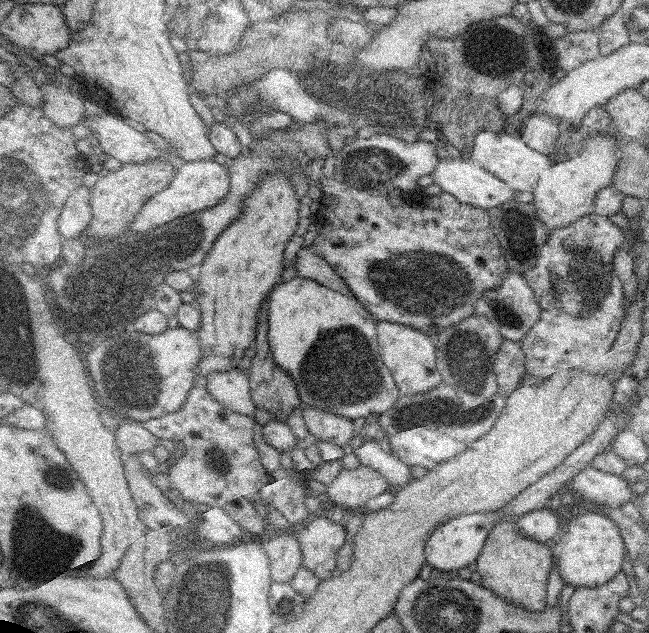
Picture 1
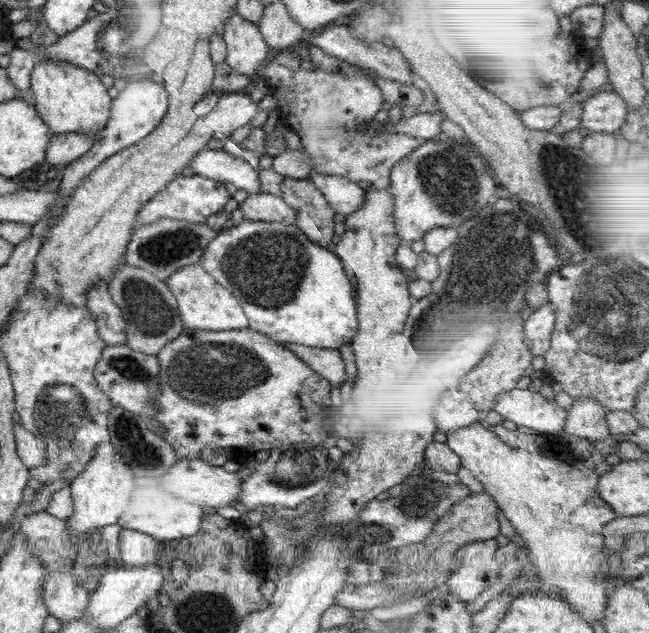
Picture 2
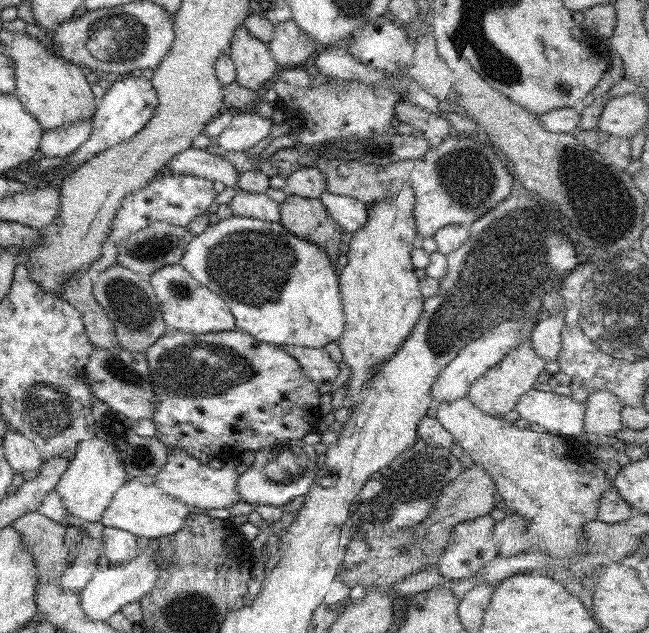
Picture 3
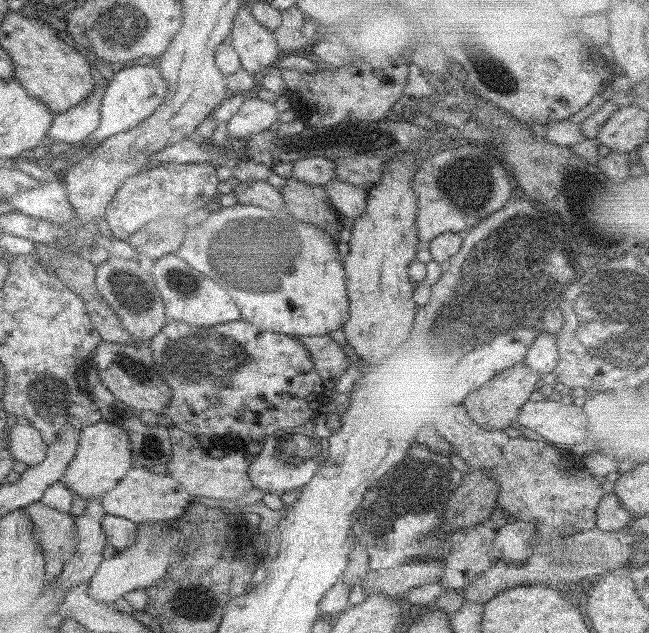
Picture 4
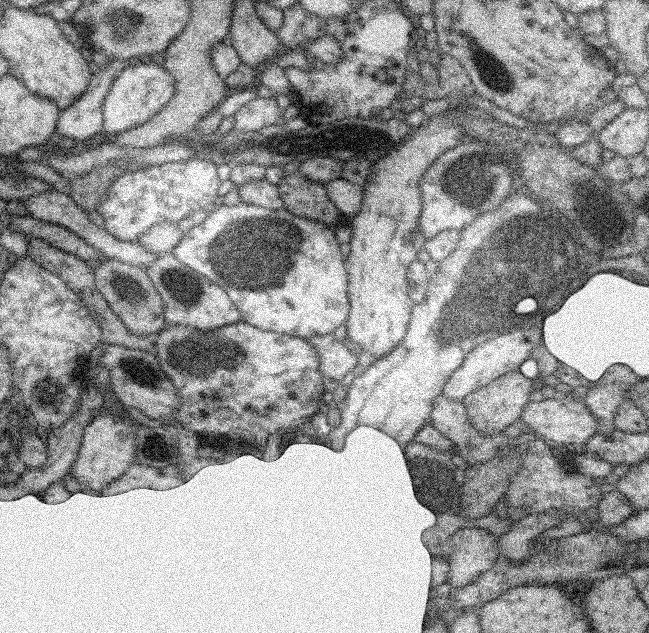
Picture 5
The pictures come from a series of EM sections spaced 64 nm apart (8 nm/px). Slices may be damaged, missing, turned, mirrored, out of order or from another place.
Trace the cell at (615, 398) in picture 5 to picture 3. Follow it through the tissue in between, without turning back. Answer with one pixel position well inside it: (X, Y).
(602, 417)

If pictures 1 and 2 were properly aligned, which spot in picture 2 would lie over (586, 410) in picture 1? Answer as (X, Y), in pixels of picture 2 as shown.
(46, 275)

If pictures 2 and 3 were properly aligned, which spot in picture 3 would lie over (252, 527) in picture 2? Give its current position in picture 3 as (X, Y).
(238, 527)

